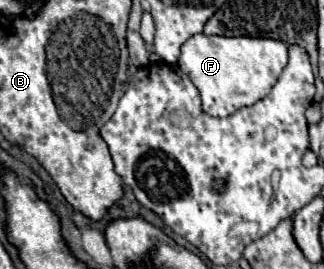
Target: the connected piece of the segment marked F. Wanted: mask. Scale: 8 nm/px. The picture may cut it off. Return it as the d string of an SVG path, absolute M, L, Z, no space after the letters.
M192 35L180 49L178 67L188 73L202 95L202 107L208 115L228 117L232 111L260 101L288 63L288 47L282 41L266 37L220 37Z

